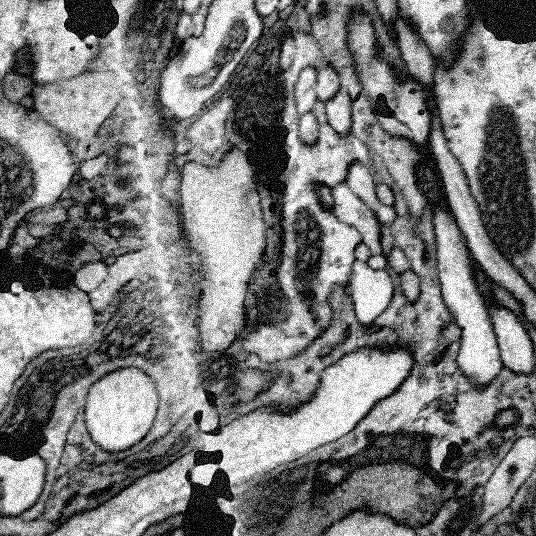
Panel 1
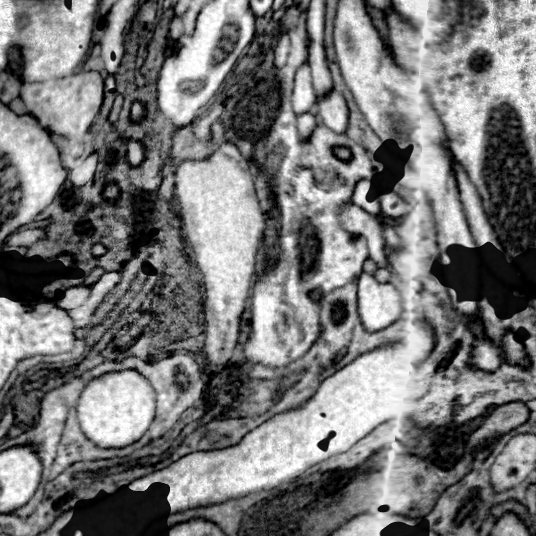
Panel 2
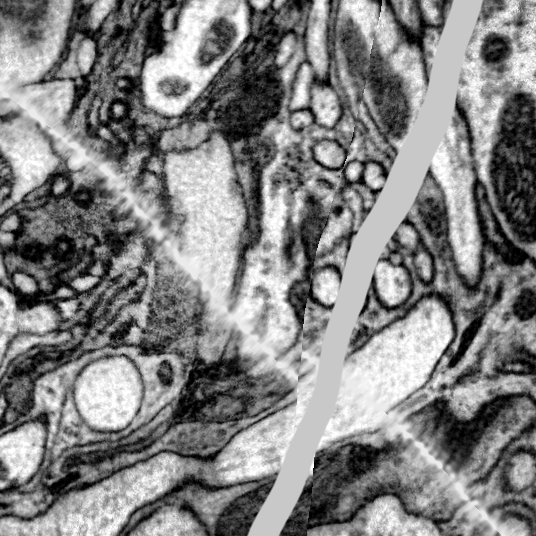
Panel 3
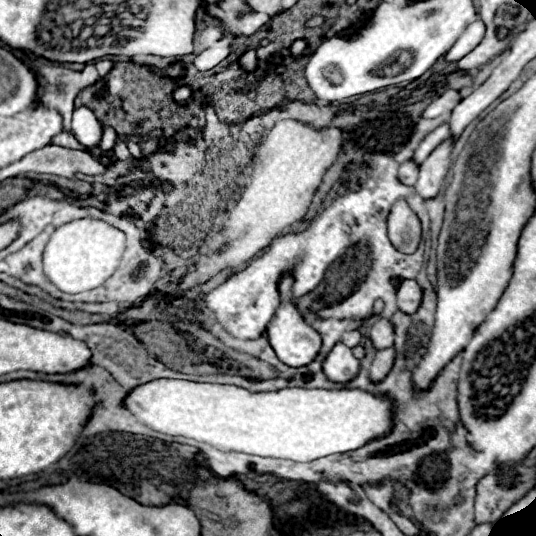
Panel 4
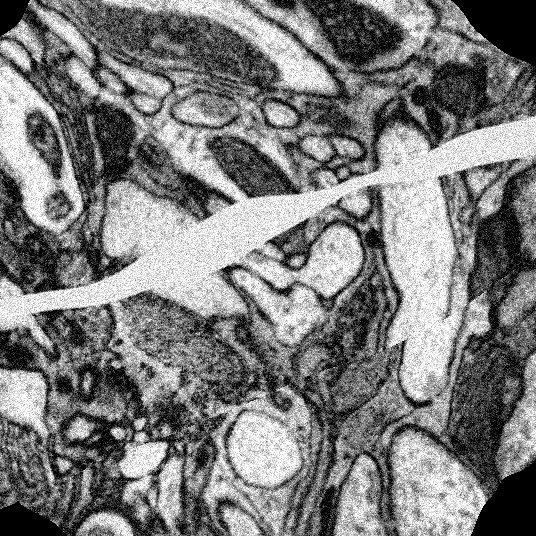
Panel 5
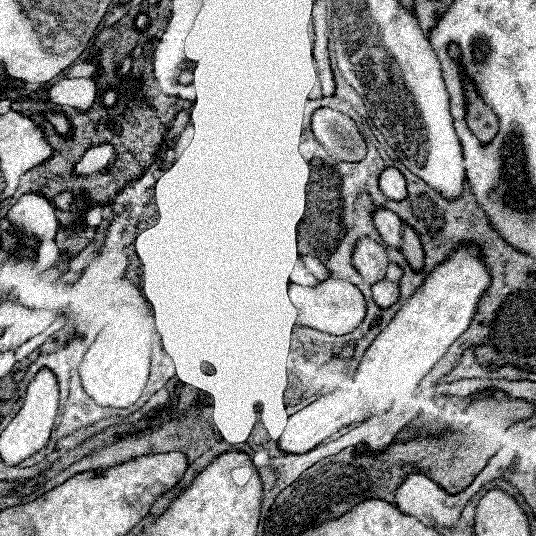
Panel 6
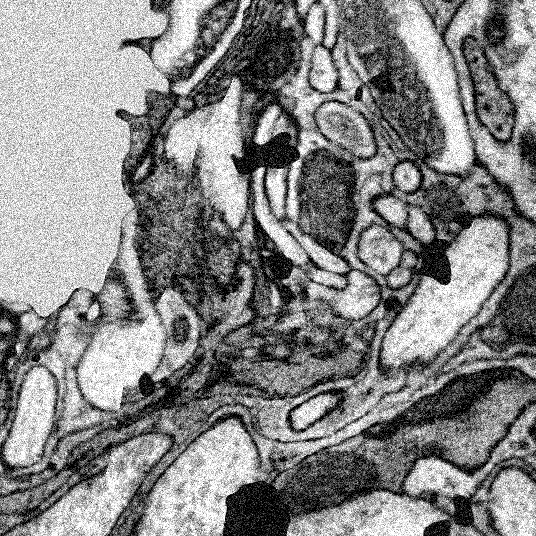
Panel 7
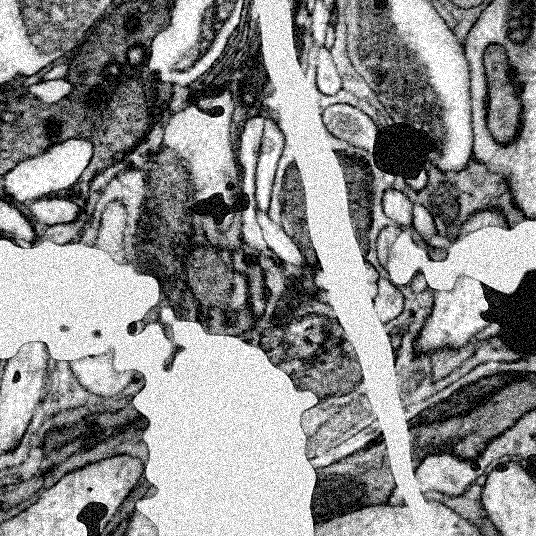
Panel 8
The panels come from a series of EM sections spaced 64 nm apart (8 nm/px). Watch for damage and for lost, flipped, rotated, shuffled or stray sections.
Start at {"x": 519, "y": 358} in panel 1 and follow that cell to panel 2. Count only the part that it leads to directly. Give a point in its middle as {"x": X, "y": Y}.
{"x": 516, "y": 353}

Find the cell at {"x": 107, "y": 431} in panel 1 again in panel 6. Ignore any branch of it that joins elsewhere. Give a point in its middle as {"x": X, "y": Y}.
{"x": 115, "y": 370}

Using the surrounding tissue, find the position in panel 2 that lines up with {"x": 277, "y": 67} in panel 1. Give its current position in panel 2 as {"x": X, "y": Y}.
{"x": 272, "y": 75}

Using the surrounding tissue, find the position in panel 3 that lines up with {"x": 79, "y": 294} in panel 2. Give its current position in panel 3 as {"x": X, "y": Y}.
{"x": 77, "y": 282}

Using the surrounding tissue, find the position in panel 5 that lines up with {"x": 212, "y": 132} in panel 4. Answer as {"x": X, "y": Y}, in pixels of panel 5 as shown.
{"x": 126, "y": 341}

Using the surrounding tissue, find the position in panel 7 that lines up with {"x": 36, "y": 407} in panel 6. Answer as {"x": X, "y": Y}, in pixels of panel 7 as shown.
{"x": 33, "y": 419}

